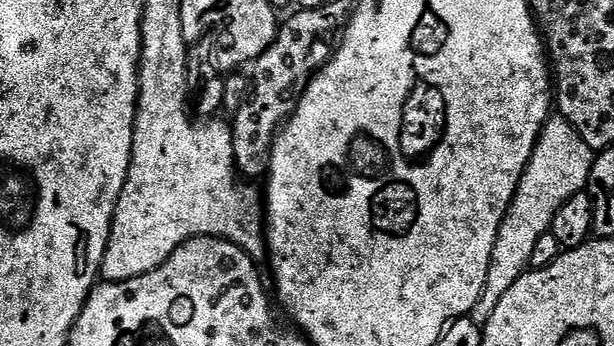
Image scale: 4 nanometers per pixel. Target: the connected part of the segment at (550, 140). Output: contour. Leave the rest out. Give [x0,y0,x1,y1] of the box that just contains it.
[470,117,594,323]

